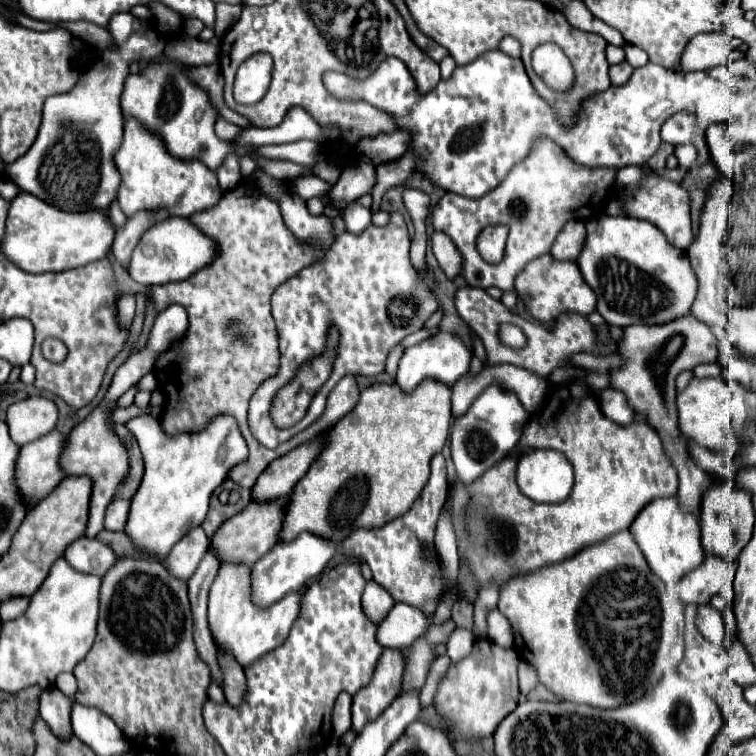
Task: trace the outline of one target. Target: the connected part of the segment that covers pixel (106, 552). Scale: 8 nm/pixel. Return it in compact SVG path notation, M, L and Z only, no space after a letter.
M81 536L67 550L63 552L63 558L75 566L75 570L85 574L95 574L103 578L103 574L117 562L117 554L103 542L95 538Z

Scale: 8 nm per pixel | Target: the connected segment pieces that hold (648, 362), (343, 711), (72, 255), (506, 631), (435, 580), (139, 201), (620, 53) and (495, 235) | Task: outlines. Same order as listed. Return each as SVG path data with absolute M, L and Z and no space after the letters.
M695 316L681 318L679 322L669 322L667 326L629 326L625 328L625 338L619 348L625 358L625 366L611 372L611 386L627 392L631 396L631 406L637 414L645 414L649 424L659 432L663 446L677 468L679 490L677 498L687 512L699 514L699 502L705 484L711 484L709 476L691 460L685 442L677 430L677 406L675 406L675 378L683 370L691 370L697 364L717 360L717 338L711 334L709 326L699 322Z
M339 694L333 708L333 734L341 738L351 728L351 694Z
M19 192L9 206L5 234L1 238L3 242L1 252L15 266L31 274L63 272L63 270L77 268L77 266L105 258L111 248L113 236L115 236L115 228L111 226L111 220L107 214L63 212L31 196L29 192Z
M491 610L487 622L489 622L489 638L501 648L513 648L511 624L499 614L499 610Z
M435 454L431 460L431 478L423 488L421 496L409 508L409 512L381 528L371 530L359 528L351 532L351 536L347 536L343 542L345 554L365 560L373 572L373 578L393 594L395 602L407 602L411 606L417 606L429 616L435 612L435 606L443 592L441 568L437 552L433 548L433 536L445 498L447 498L445 458L443 454Z
M133 118L125 120L125 136L115 154L115 164L121 172L117 202L127 218L141 210L167 210L169 216L189 218L195 212L213 208L223 196L215 172L203 166L203 162L185 162L169 156L161 138L145 130L145 126Z
M607 44L606 58L610 65L619 64L625 60L623 48Z
M489 226L479 234L479 254L485 258L485 262L491 264L502 261L504 249L508 237L508 228L503 226Z

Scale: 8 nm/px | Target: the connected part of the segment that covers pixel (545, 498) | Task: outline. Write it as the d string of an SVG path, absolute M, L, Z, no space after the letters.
M529 450L519 460L517 484L535 502L563 502L573 488L573 466L559 450Z

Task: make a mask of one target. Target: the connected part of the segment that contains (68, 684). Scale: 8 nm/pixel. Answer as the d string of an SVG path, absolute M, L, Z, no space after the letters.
M63 672L63 674L59 674L55 686L57 686L65 696L69 696L71 702L75 702L73 696L75 696L75 690L77 690L77 682L75 682L75 676L73 676L71 672Z

